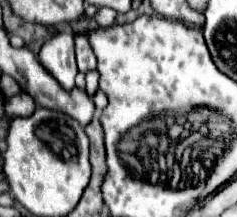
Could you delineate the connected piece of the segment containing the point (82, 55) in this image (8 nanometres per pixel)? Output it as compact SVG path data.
M79 33L75 37L75 55L77 55L77 65L79 65L81 73L93 71L97 67L97 57L95 57L85 33Z

